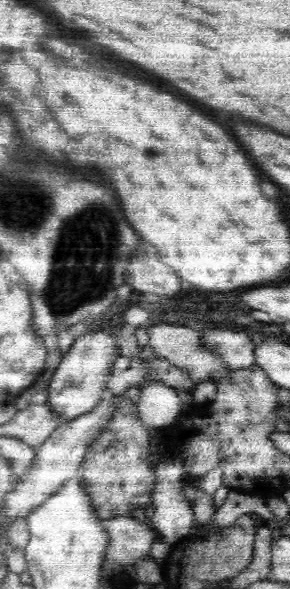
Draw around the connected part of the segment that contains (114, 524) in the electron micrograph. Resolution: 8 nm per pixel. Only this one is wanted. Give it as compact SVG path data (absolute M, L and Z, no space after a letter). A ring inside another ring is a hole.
M118 516L117 518L101 520L104 531L108 533L108 548L106 548L107 559L116 564L132 564L140 558L147 558L150 555L152 544L161 539L146 522L139 522L134 517Z

